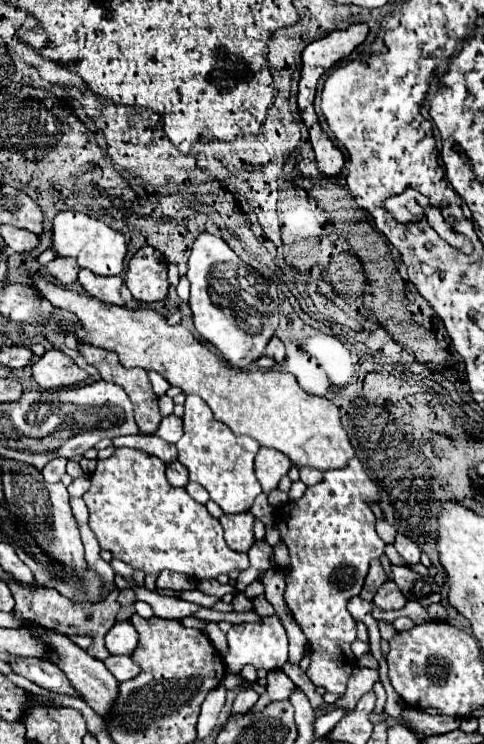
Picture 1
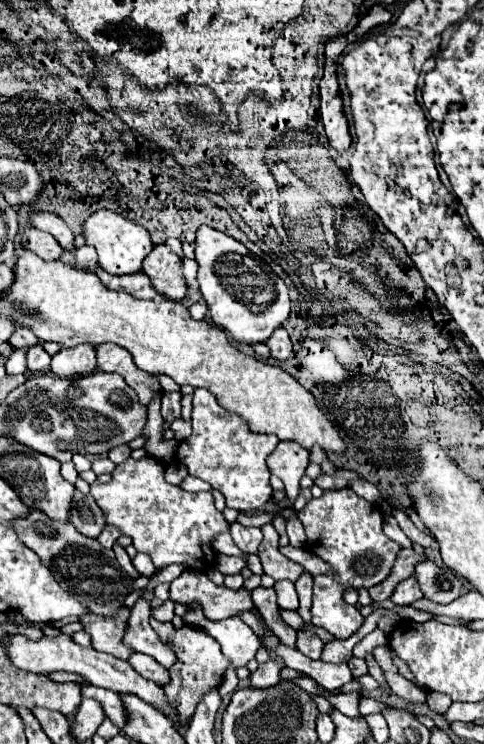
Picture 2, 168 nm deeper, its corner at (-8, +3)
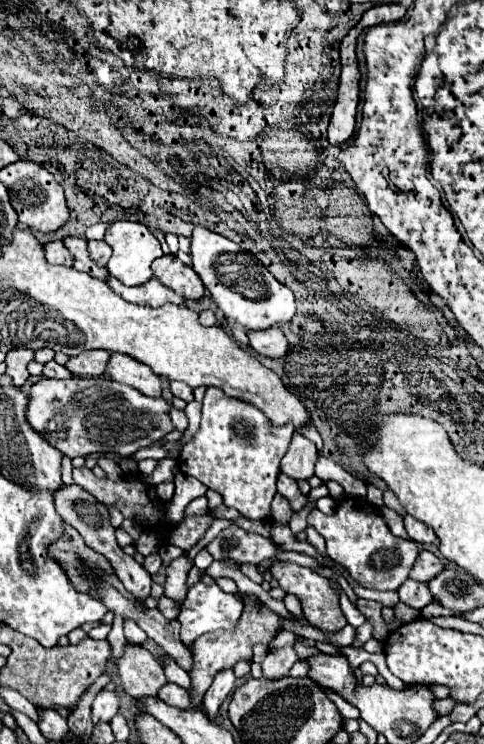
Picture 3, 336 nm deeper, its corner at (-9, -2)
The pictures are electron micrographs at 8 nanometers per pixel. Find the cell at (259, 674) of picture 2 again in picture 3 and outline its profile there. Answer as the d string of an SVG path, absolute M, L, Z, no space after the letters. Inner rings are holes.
M286 645L286 647L280 647L280 649L272 649L272 651L268 651L268 655L262 661L264 677L268 677L268 679L286 677L288 671L292 669L292 665L296 661L298 661L298 655L296 655L294 645Z

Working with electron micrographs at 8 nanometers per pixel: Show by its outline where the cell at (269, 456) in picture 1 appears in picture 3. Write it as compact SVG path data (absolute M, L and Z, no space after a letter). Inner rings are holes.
M294 435L288 453L282 459L282 473L298 479L310 479L314 475L314 465L318 459L318 449L316 445L302 437L302 435Z

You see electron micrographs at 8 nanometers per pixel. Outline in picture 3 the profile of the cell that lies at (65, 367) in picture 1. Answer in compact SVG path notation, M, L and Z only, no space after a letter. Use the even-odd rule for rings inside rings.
M86 351L76 357L70 357L66 367L76 377L102 377L106 373L106 363L110 359L110 351Z

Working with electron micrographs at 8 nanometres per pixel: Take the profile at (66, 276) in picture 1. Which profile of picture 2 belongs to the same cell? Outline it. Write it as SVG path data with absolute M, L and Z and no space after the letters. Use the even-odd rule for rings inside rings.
M81 246L75 250L75 266L83 270L91 270L97 264L97 254L93 246Z

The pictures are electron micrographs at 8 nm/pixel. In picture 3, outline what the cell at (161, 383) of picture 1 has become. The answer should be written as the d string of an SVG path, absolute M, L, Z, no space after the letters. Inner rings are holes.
M172 381L172 383L170 383L170 389L172 389L174 397L184 399L186 403L190 403L190 401L194 399L194 393L192 393L190 385L186 385L186 383L182 383L182 381Z

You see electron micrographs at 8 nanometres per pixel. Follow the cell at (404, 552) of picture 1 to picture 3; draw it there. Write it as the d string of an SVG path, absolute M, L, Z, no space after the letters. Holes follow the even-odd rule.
M406 515L404 517L404 527L410 535L412 541L416 543L422 543L422 545L430 545L436 541L436 535L434 535L434 529L432 527L426 527L426 523L414 519L412 515Z

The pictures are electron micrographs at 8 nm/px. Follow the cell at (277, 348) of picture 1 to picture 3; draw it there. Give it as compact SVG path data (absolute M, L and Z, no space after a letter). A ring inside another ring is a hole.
M276 325L268 327L266 331L246 331L246 333L250 339L250 347L264 357L278 359L288 351L288 341Z

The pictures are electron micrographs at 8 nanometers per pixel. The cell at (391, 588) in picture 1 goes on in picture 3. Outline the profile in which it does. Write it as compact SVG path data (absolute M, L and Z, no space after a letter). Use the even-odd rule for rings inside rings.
M408 579L406 583L402 583L402 587L398 589L398 597L400 597L400 601L404 601L406 605L410 605L416 611L424 609L430 601L434 601L430 595L428 583L420 583L414 579Z

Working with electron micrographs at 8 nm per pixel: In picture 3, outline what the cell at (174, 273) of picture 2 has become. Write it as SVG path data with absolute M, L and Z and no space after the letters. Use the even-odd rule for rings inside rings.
M176 255L158 257L152 263L152 271L162 285L184 295L186 299L200 299L204 295L204 283L198 279L198 273L190 265L184 265Z

